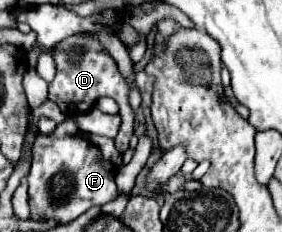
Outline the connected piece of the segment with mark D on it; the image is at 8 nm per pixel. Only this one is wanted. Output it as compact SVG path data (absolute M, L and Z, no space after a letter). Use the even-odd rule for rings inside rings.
M77 33L73 37L67 37L65 41L59 41L51 49L41 49L41 53L49 53L57 65L57 75L49 83L49 99L57 103L65 115L79 115L93 107L99 97L111 97L119 106L121 125L117 136L114 139L115 147L125 153L129 147L129 139L133 135L133 123L135 114L130 108L128 86L125 85L117 63L111 55L107 55L101 41L89 33Z

